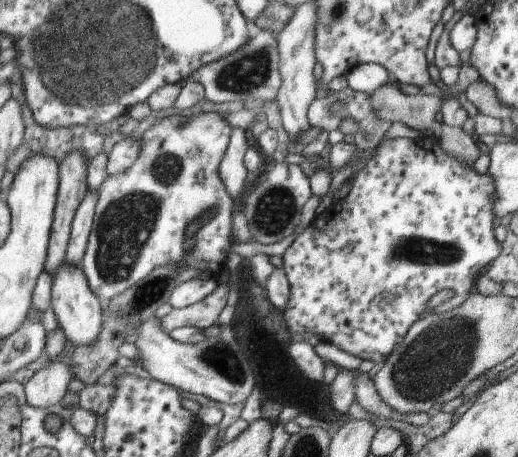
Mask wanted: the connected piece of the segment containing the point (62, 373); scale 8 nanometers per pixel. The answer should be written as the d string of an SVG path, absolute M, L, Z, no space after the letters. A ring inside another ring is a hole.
M53 361L33 374L24 385L26 401L35 408L47 408L63 400L69 382L74 378L70 363Z

